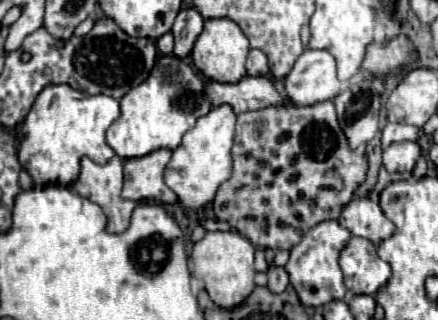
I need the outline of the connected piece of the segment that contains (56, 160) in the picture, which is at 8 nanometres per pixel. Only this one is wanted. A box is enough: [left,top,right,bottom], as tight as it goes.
[18,85,120,185]

